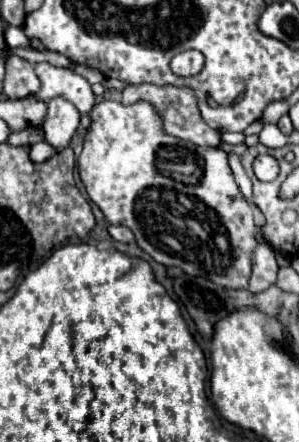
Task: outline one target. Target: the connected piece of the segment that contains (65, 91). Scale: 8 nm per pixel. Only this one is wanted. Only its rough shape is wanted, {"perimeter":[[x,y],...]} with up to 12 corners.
{"perimeter":[[35,64],[45,102],[57,96],[81,112],[83,136],[95,106],[91,84],[69,68]]}

